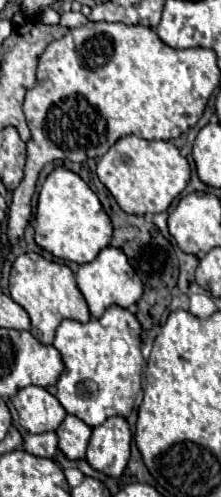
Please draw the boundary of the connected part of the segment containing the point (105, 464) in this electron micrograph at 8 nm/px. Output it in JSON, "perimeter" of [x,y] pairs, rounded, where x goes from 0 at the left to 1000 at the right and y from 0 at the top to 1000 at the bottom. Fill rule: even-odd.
{"perimeter":[[[520,835],[493,839],[466,855],[421,863],[394,928],[421,944],[466,948],[475,956],[538,960],[584,928],[584,895],[593,895],[593,863],[584,851]]]}

